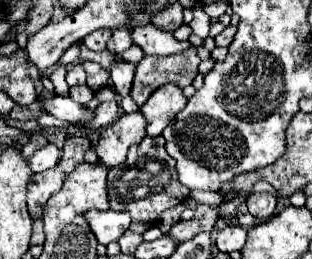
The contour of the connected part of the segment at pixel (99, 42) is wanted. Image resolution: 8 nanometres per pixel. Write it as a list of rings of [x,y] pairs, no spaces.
[[[94,30],[92,34],[88,34],[84,38],[84,44],[86,44],[86,48],[90,48],[94,52],[100,52],[100,50],[106,48],[106,42],[108,42],[110,36],[112,36],[110,30]]]

